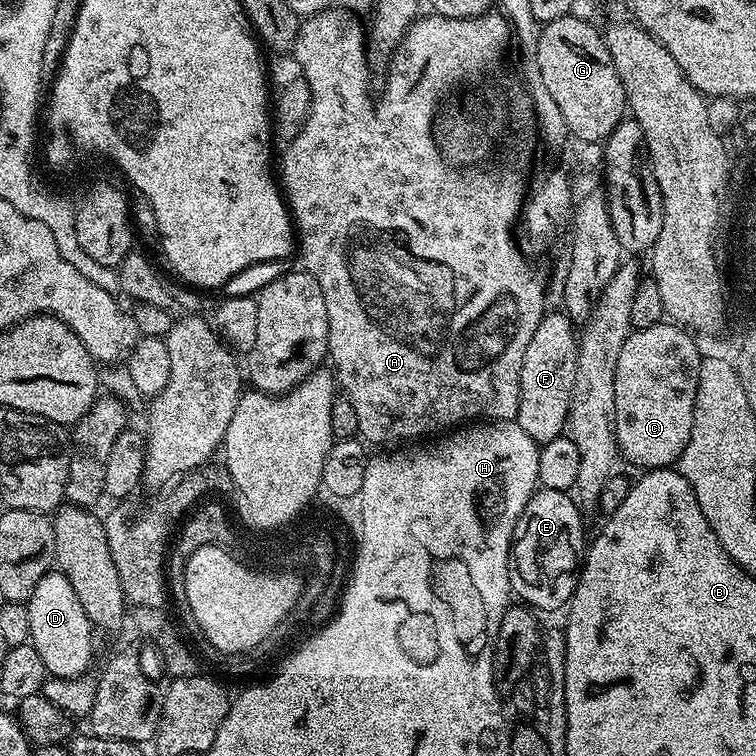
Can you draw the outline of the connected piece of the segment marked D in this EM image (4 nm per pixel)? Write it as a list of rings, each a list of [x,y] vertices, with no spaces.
[[[59,570],[48,572],[34,594],[26,601],[30,614],[30,643],[46,666],[48,676],[58,680],[75,680],[83,677],[92,664],[92,634],[94,627],[74,594],[70,581]]]

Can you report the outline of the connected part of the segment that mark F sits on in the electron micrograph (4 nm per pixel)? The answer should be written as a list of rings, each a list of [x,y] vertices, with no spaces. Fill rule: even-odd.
[[[548,310],[538,322],[538,330],[530,337],[530,346],[522,354],[520,401],[514,423],[522,426],[538,446],[565,435],[568,410],[572,406],[572,387],[576,373],[578,332],[574,321],[563,311]]]

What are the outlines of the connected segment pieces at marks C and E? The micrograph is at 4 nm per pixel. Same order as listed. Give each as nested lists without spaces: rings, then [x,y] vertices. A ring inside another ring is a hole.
[[[661,322],[649,328],[635,329],[632,335],[626,338],[626,342],[622,346],[622,354],[618,354],[618,366],[614,370],[614,410],[616,411],[614,427],[616,429],[616,447],[623,459],[625,456],[630,463],[637,464],[640,470],[673,467],[679,461],[682,450],[686,450],[686,442],[690,442],[690,430],[694,426],[695,395],[698,394],[699,368],[702,359],[701,349],[691,338],[693,339],[681,325],[675,322]]]
[[[541,487],[533,492],[526,510],[516,523],[512,535],[512,548],[508,552],[508,573],[512,583],[512,591],[517,597],[521,596],[523,603],[541,613],[552,612],[555,608],[563,609],[571,600],[578,573],[582,567],[582,557],[586,552],[586,536],[584,540],[584,524],[582,513],[573,497],[567,491],[558,491]]]

